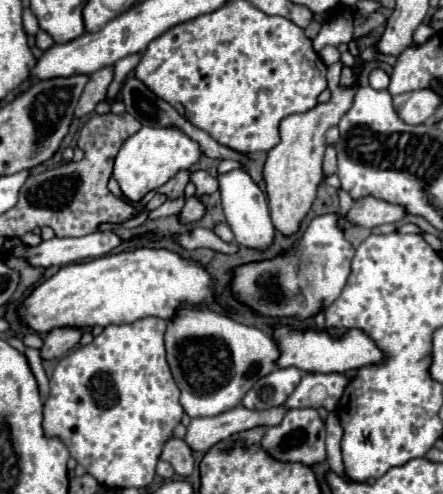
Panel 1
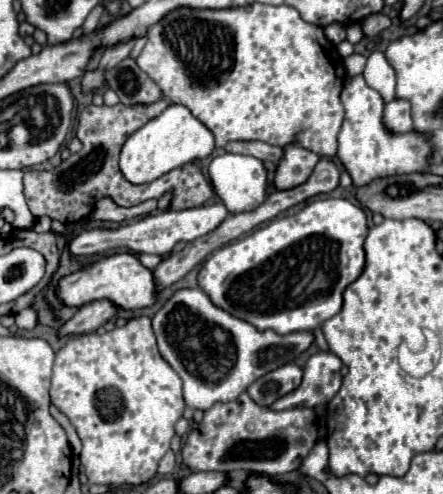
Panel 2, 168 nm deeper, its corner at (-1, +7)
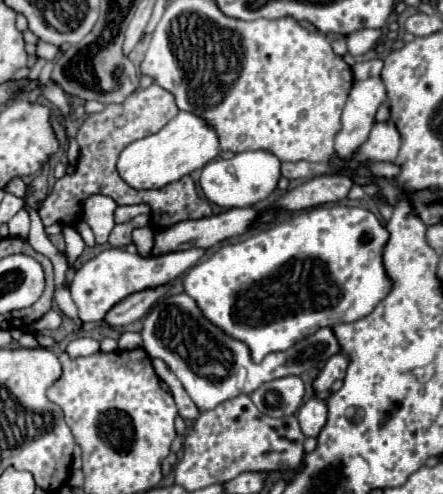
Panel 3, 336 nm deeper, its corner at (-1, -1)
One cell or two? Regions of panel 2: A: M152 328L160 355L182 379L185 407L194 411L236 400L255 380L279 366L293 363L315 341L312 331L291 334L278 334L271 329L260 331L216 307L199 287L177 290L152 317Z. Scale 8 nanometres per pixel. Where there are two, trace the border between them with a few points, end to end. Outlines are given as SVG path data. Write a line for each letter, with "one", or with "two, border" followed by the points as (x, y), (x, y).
A: one

